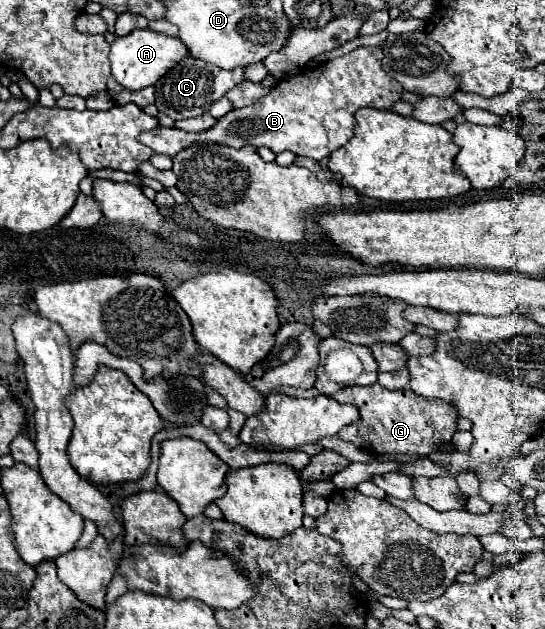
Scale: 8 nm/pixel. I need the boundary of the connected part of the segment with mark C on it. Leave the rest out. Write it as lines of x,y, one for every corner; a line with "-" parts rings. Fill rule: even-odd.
186,56
154,84
156,108
158,108
158,112
162,112
174,120
186,120
186,118
200,116
208,110
208,106
212,106
228,90
232,90
234,86
238,86
244,80
244,70
246,70
246,66
240,66
240,68
236,66
234,70
224,70
224,68
208,64
200,58

